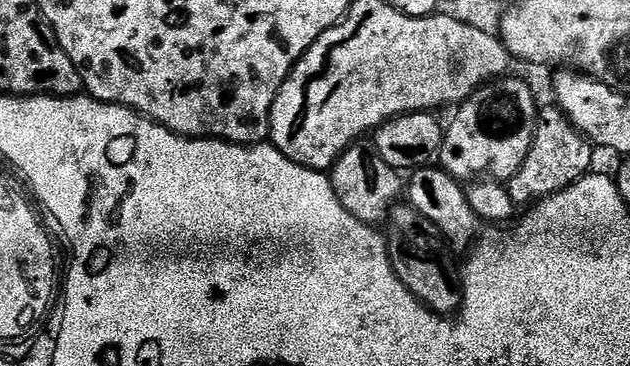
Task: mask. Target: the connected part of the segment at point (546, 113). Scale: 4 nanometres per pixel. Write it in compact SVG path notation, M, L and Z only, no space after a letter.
M543 104L538 111L538 125L534 128L532 147L515 177L511 177L508 188L515 206L529 206L543 197L551 197L576 183L591 172L595 146L574 126L566 114L553 104Z

